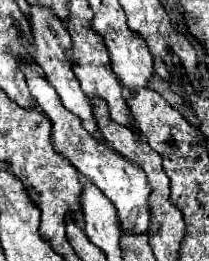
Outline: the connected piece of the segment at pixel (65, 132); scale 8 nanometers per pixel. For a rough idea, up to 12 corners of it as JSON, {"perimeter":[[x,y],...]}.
{"perimeter":[[22,64],[52,122],[54,150],[114,204],[122,232],[146,234],[140,168],[92,140],[38,66]]}

